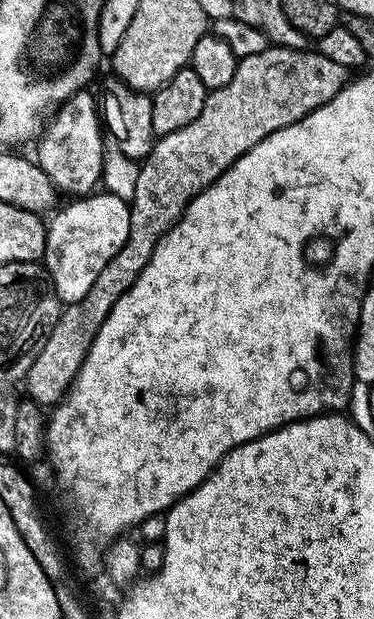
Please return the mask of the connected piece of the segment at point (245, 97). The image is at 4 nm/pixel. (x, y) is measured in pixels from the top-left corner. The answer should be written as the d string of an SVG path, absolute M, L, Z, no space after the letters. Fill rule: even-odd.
M269 44L266 51L258 51L258 55L246 55L239 58L236 62L234 79L226 83L226 87L218 87L211 90L198 115L198 119L193 119L186 127L181 127L179 131L170 131L170 135L159 138L153 144L150 155L139 162L138 187L134 187L134 199L128 206L130 211L130 235L126 235L126 243L102 267L98 279L94 279L94 284L90 286L90 291L82 295L74 303L64 305L60 311L60 318L50 331L46 343L38 351L34 363L30 363L28 374L22 378L22 385L28 388L27 396L39 403L42 407L55 407L68 396L68 389L72 386L72 380L78 375L102 323L106 323L106 315L122 299L126 291L138 279L138 275L150 263L150 255L154 247L160 242L161 237L172 230L172 225L184 214L186 206L192 202L200 192L210 183L214 183L219 177L228 170L250 147L262 143L266 135L274 135L282 127L290 127L298 123L306 115L310 115L320 105L325 105L338 91L342 91L350 80L349 70L342 68L338 63L326 59L315 48L291 49L285 45Z

